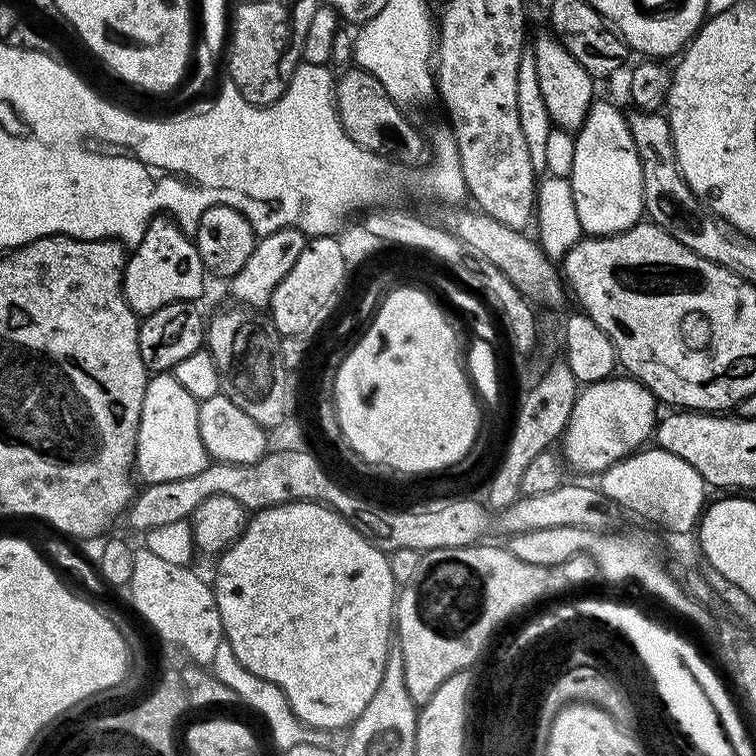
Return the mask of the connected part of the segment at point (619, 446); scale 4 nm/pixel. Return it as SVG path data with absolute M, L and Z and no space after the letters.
M629 376L618 377L585 385L579 391L562 435L563 459L575 473L601 475L608 467L643 447L655 433L658 423L655 396L640 381Z

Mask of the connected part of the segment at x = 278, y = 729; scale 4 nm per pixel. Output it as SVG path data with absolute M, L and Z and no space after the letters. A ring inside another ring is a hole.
M221 642L218 646L210 665L210 671L216 675L218 682L223 682L225 686L230 686L230 690L234 690L237 701L241 705L249 704L268 723L268 728L272 731L272 740L280 747L280 750L287 750L290 746L299 744L317 744L329 749L333 747L331 731L323 728L310 728L303 724L294 714L282 690L274 686L274 682L266 682L266 678L258 678L258 674L250 674L250 670L246 670L246 666L238 662L238 657L234 654L234 650L230 650L227 642Z

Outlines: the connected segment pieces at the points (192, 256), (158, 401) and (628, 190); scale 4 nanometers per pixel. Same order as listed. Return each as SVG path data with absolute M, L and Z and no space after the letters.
M167 214L155 216L141 244L131 249L124 266L124 297L137 317L149 316L162 306L179 300L199 301L204 292L206 269L196 249L196 241Z
M171 371L155 373L146 386L146 398L142 398L142 418L138 422L138 438L136 439L136 463L134 472L141 476L144 484L158 482L174 482L174 478L190 478L190 474L198 474L210 462L206 446L202 442L202 434L198 430L198 410L200 401L189 394L172 376Z
M593 99L584 125L575 133L570 181L585 237L613 236L641 223L645 215L642 162L638 162L627 115L608 100Z

